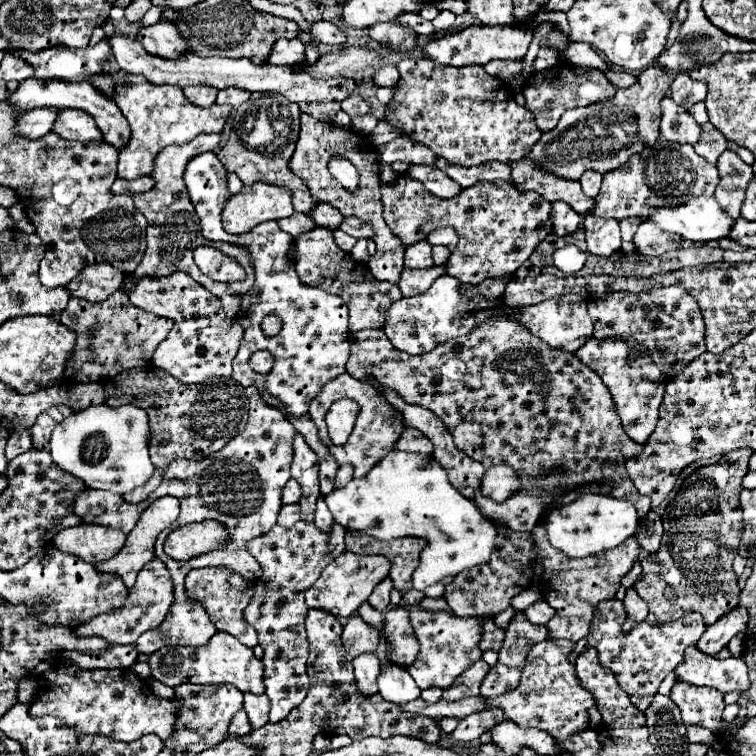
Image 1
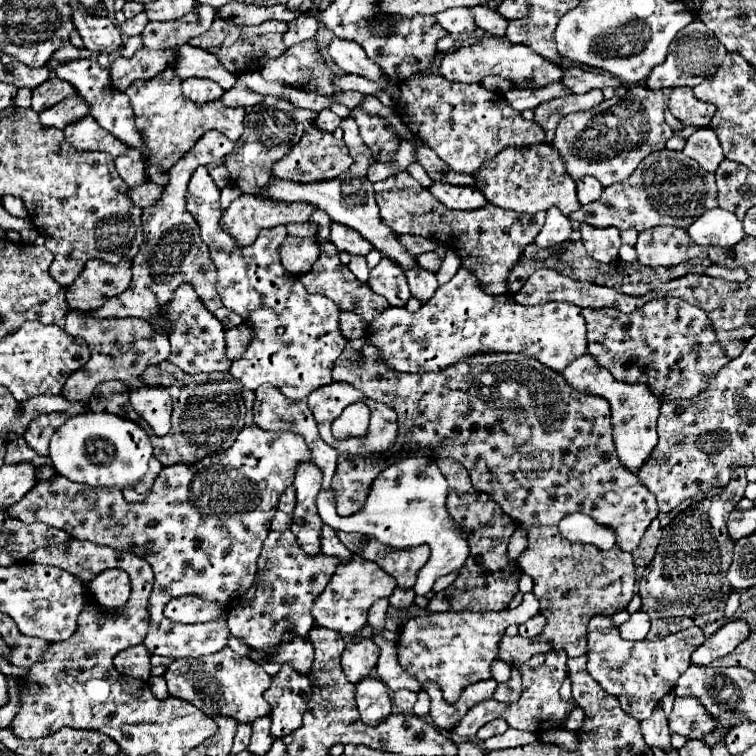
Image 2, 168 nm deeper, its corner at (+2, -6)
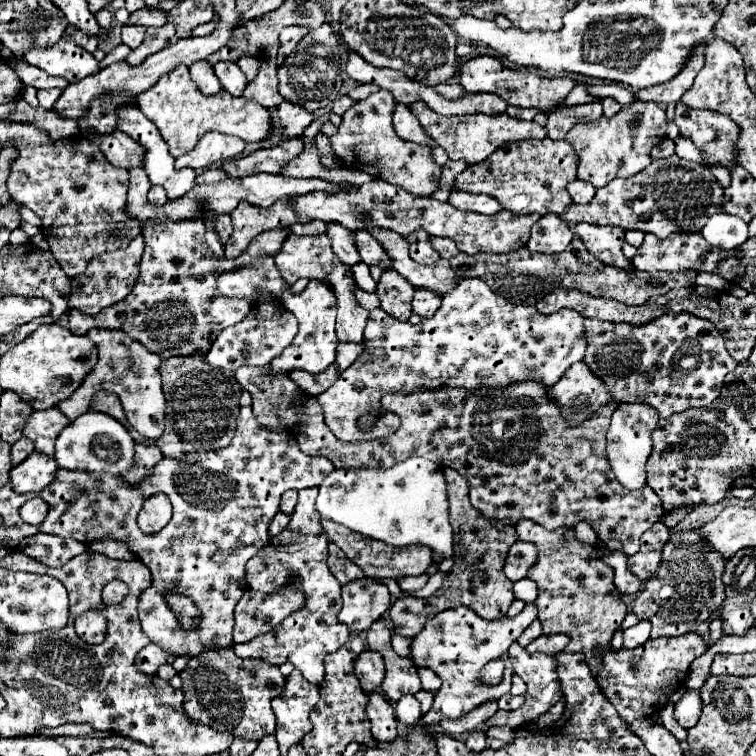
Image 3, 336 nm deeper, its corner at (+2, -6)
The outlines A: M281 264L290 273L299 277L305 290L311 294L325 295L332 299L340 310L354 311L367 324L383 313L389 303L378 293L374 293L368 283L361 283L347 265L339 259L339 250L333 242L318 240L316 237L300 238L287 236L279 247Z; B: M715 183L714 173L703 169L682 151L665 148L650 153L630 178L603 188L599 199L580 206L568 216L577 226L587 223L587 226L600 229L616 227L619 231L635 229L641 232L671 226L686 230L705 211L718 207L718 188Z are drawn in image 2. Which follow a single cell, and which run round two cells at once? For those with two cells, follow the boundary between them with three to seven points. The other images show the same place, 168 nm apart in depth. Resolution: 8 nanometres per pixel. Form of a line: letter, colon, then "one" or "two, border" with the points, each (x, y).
A: two, border (318, 240), (318, 257), (307, 272), (298, 276)
B: one

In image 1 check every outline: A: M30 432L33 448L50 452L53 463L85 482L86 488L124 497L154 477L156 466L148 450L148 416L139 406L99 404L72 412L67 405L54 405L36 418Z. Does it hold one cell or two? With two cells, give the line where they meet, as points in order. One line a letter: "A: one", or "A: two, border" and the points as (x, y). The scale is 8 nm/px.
A: two, border (72, 412), (52, 429), (49, 437), (50, 451)

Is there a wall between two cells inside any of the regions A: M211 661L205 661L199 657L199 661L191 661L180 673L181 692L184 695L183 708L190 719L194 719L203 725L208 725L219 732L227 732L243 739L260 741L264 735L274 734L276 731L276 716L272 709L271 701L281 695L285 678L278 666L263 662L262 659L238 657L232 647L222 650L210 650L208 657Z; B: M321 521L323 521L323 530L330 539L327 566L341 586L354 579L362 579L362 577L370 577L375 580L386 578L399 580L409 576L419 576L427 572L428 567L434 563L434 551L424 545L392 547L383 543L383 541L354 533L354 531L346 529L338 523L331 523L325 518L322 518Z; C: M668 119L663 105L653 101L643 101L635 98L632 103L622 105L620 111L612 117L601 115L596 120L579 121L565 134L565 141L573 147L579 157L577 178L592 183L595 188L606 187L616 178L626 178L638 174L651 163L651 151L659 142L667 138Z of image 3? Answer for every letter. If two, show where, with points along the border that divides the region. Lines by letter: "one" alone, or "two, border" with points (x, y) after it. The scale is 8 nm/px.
A: one
B: two, border (330, 542), (333, 541), (362, 570), (365, 576)
C: one

